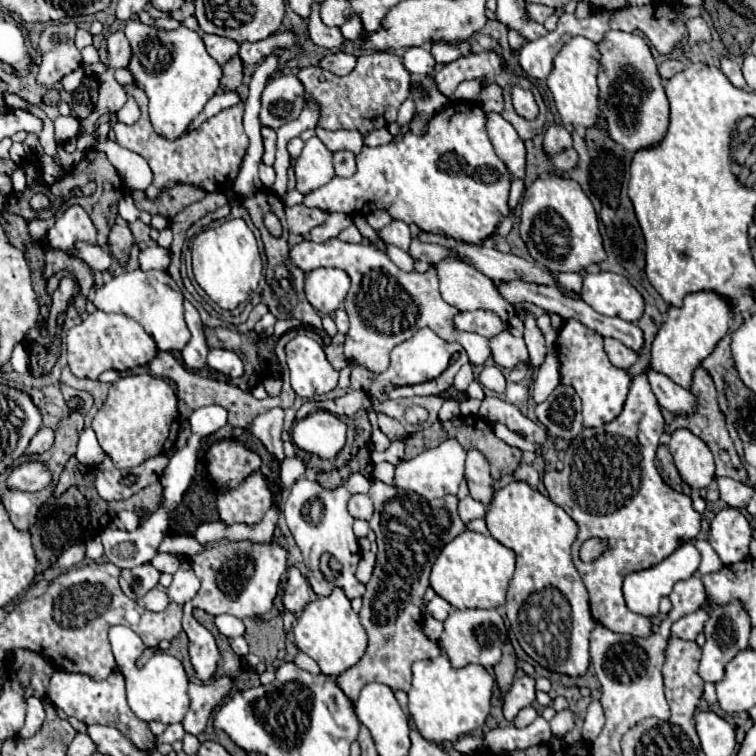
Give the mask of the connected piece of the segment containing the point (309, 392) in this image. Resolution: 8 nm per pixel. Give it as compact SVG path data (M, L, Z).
M295 336L287 342L287 362L291 368L291 386L297 396L313 398L317 394L327 394L337 388L339 370L335 370L323 348L311 348L313 340L309 336Z

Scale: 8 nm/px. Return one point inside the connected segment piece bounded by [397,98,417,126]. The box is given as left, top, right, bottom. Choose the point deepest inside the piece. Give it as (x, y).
(407, 109)

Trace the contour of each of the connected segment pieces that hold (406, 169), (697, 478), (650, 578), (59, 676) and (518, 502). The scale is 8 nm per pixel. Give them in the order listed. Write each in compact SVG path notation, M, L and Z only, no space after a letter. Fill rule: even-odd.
M449 102L429 120L423 134L407 132L401 140L391 140L385 146L363 146L363 150L357 154L357 172L351 178L335 176L329 184L309 192L303 204L307 208L319 208L327 214L343 212L349 216L361 216L363 208L379 208L389 212L393 220L417 224L423 232L443 234L467 244L481 244L497 230L499 222L509 212L509 184L511 174L507 164L495 154L483 120L477 120L475 110L469 110L467 102Z
M685 428L675 430L669 442L671 456L675 458L675 466L681 478L691 488L707 488L715 478L715 462L713 456L695 434L687 432Z
M687 542L687 544L681 544L661 564L657 564L653 568L647 568L647 570L641 570L641 572L633 572L631 576L627 576L627 580L623 582L623 594L625 594L627 608L633 610L635 614L641 614L641 616L655 616L659 612L659 600L663 596L669 596L675 582L691 578L699 568L699 560L701 560L701 556L699 556L697 548L691 542Z
M55 672L51 678L51 684L47 688L47 696L51 698L51 702L63 710L67 716L73 716L85 724L103 724L103 726L115 726L121 732L127 732L127 736L131 736L131 740L135 740L135 744L143 744L143 740L147 740L147 736L153 736L147 728L147 724L143 720L139 720L131 708L127 706L125 700L125 682L123 676L119 672L113 672L107 680L91 680L89 676L83 674L73 674L73 672Z
M509 482L505 488L495 490L491 510L485 516L487 528L491 536L501 542L503 546L511 548L517 554L517 570L507 590L507 618L511 622L511 630L515 638L519 640L521 648L543 668L567 674L573 678L581 678L587 674L591 656L589 656L589 636L595 630L597 622L593 620L589 612L589 600L585 584L573 566L571 560L571 544L575 542L579 534L579 526L573 522L573 518L553 504L547 496L539 494L525 482Z

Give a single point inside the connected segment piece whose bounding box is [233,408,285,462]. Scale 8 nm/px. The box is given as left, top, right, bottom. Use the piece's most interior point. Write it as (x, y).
(267, 427)

